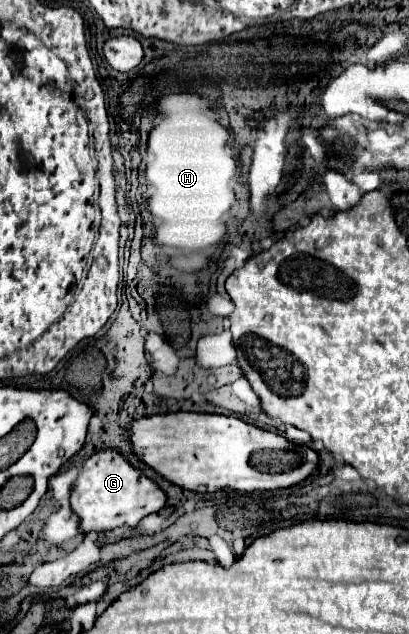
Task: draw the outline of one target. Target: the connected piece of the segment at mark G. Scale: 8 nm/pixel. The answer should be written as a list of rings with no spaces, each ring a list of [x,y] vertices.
[[[115,449],[99,451],[91,455],[71,489],[71,511],[79,517],[79,531],[91,533],[91,531],[113,531],[123,525],[135,527],[143,517],[157,513],[165,505],[165,493],[143,473],[127,463],[123,455],[119,455]]]

